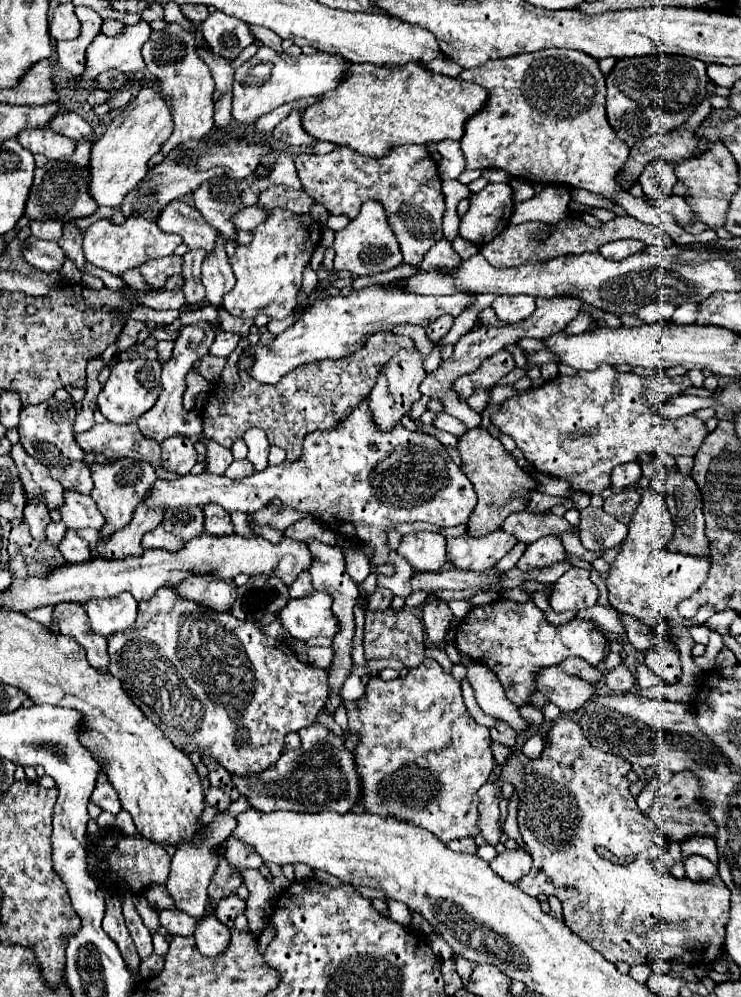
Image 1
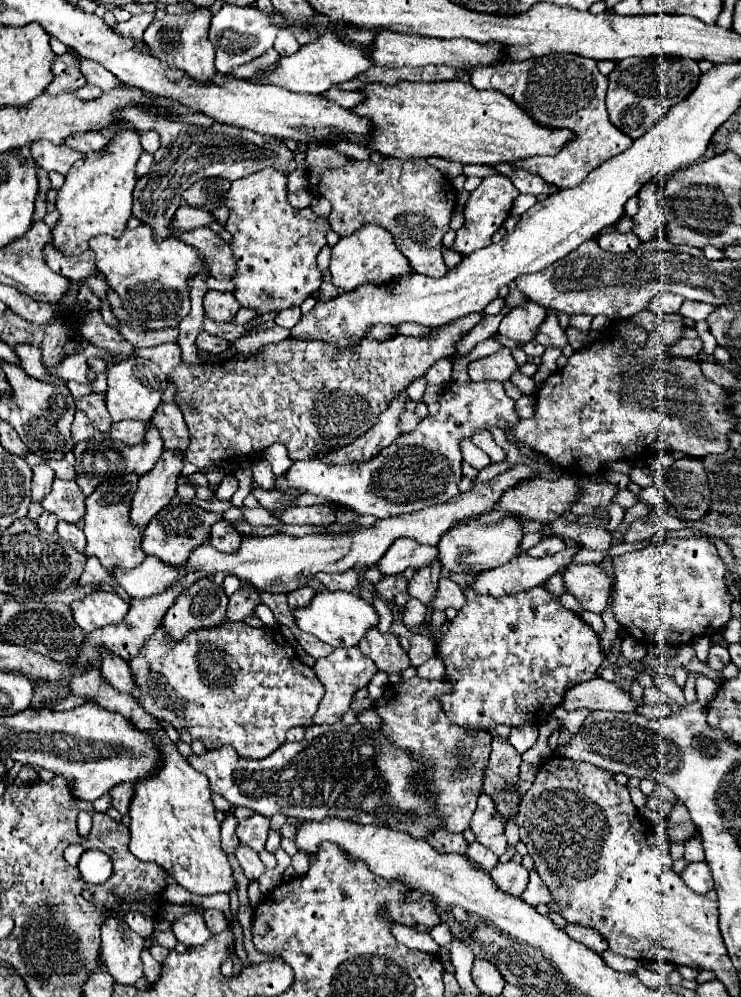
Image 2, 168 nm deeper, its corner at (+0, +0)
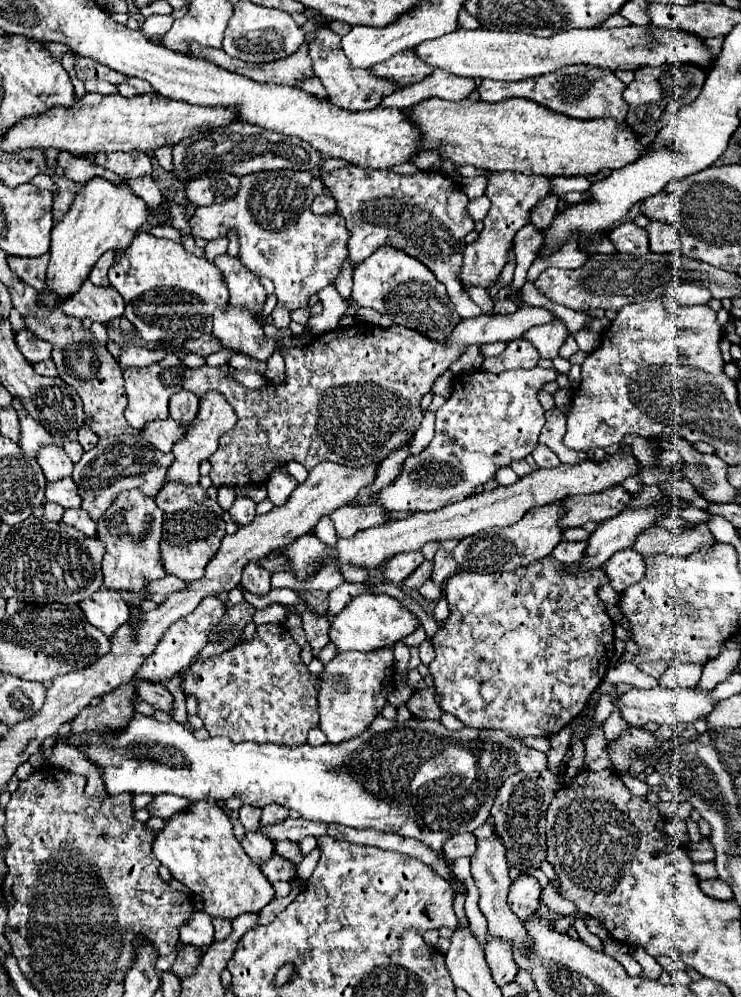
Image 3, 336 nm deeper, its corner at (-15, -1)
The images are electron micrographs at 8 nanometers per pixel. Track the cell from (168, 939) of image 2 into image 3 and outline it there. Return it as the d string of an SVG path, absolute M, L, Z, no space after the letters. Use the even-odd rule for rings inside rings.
M183 946L171 966L169 972L173 972L177 978L189 978L195 974L197 966L201 964L201 950L195 946Z

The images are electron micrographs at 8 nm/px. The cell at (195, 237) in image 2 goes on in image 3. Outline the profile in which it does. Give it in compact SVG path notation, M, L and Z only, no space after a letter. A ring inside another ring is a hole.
M229 254L217 256L215 266L221 270L223 282L229 290L229 304L241 306L249 310L253 316L259 316L267 300L267 292L261 286L259 278L247 272L247 268L243 268L239 258L231 258Z

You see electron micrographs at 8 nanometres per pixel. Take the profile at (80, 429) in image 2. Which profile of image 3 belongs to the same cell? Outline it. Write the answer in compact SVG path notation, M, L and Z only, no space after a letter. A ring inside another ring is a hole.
M83 426L83 428L77 432L77 442L79 442L81 448L87 452L87 450L91 450L91 448L97 446L99 436L97 436L95 432L91 432L87 426Z

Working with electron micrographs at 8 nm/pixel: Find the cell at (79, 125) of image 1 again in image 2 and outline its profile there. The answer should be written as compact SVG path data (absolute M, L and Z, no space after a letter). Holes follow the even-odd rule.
M86 131L78 135L70 135L66 139L66 145L76 151L88 153L88 151L100 151L104 145L108 145L108 139L100 131Z

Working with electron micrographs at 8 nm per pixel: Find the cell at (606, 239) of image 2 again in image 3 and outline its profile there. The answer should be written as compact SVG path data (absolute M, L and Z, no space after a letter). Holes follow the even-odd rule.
M623 222L615 230L609 232L609 240L621 254L631 256L643 256L649 252L649 240L647 230L635 226L633 222Z

